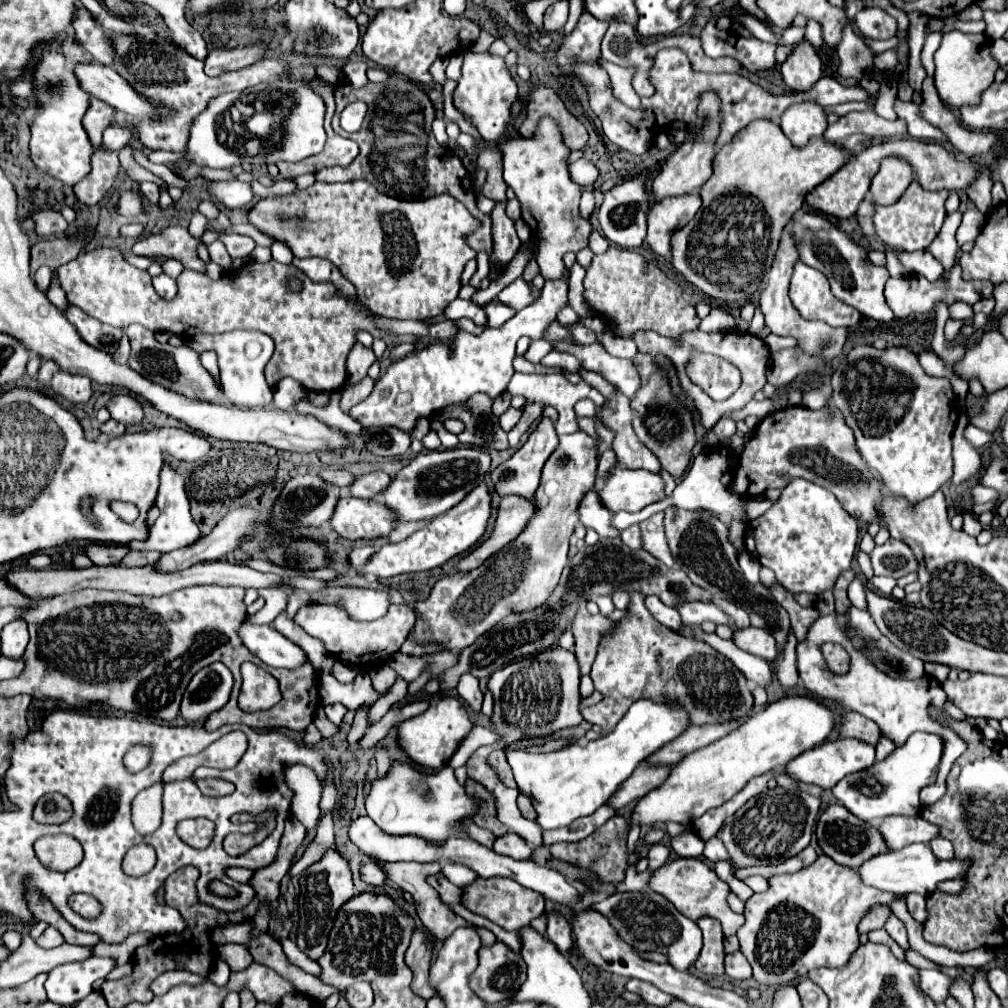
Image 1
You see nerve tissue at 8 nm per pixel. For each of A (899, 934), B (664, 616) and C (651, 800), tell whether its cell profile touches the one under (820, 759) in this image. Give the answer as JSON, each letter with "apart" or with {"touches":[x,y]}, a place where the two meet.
{"A":"apart","B":"apart","C":{"touches":[805,750]}}

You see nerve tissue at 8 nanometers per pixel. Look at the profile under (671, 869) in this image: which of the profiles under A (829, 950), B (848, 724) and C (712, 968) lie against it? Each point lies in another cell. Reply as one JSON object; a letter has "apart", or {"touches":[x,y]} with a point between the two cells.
{"A":{"touches":[742,924]},"B":"apart","C":{"touches":[717,920]}}

